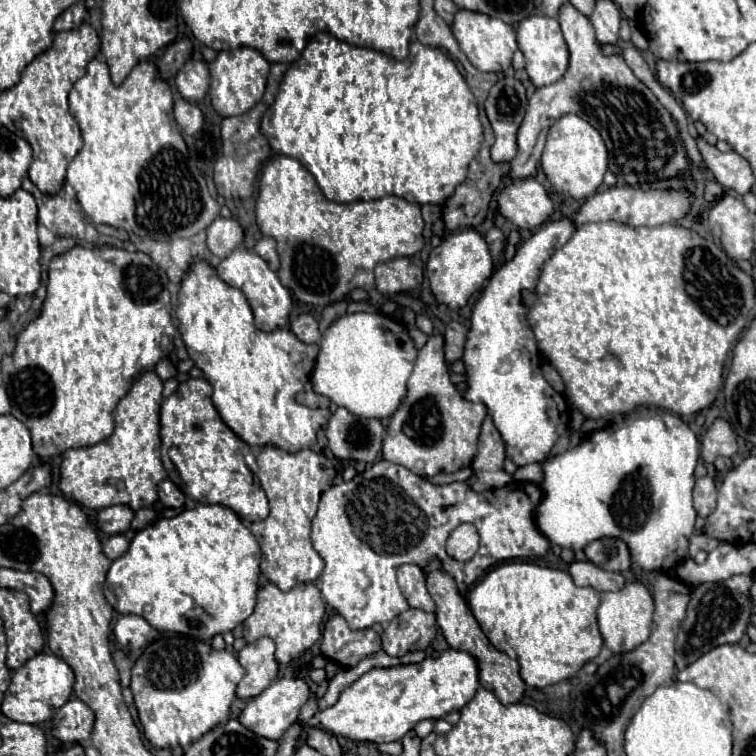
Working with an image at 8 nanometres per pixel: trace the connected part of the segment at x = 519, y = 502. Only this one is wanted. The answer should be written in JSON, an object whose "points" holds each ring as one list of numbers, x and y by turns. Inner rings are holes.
{"points":[[382,459,382,461,374,463,368,471,358,473,352,481,346,481,346,483,342,483,342,485,332,485,328,491,322,493,322,499,320,499,320,505,318,505,318,513,316,513,316,517,312,519,312,545,314,545,314,549,318,551,318,555,320,555,320,557,324,559,324,563,326,563,326,567,324,567,324,571,322,571,322,575,320,575,320,585,318,585,318,587,322,587,322,595,324,595,324,599,326,599,326,603,328,603,330,607,334,607,334,609,346,619,346,623,348,623,352,629,366,629,366,627,372,627,372,625,376,625,376,623,386,625,386,623,392,621,396,615,408,611,408,601,402,597,400,587,398,587,398,583,396,583,396,569,398,569,402,563,416,563,416,565,420,565,420,567,424,569,432,559,438,559,438,561,442,563,442,571,446,571,448,575,452,575,452,577,456,579,460,591,466,591,472,583,480,581,480,579,486,575,486,569,490,569,492,565,496,565,496,563,500,563,500,561,506,561,506,559,534,559,534,557,542,557,542,555,548,551,550,543,548,543,548,539,538,531,536,521,534,521,534,509,538,507,540,499,542,499,542,491,540,491,538,485,534,485,534,483,524,483,520,489,514,487,514,485,494,489,494,499,492,499,492,491,482,491,482,493,478,493,478,491,474,491,468,483,434,485,434,483,422,479,420,475,412,473,412,471,406,469,406,467],[460,523,478,523,478,533,480,533,480,549,478,549,476,557,470,559,470,561,464,561,464,563,460,563,460,561,456,561,456,559,450,559,450,557,446,555,446,551,444,551,444,549,446,549,446,539,448,539,448,535,450,535]]}

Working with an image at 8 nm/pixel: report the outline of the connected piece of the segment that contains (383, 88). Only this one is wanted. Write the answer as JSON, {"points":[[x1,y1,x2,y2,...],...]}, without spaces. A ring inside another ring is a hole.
{"points":[[324,31,316,33,310,39,310,43,302,51,300,59,294,61,288,67,288,71,284,73,284,79,280,83,276,101,272,103,272,107,268,107,268,111,262,117,260,131,268,139,274,153,282,153,282,155,298,159,314,175,314,179,316,179,318,187,322,189,324,197,330,199,330,201,336,201,336,203,350,203,350,201,358,201,358,199,368,201,368,199,380,199,380,197,386,197,386,195,396,195,396,197,404,197,404,199,408,199,412,203,420,203,420,205,424,205,424,203,440,205,466,179,468,165,478,155,478,149,484,141,482,125,478,121,476,99,472,91,468,89,465,78,456,69,454,61,446,53,442,53,440,49,434,49,434,47,424,47,420,41,412,41,410,55,404,61,394,61,392,57,388,57,384,53,344,43,344,41,340,41,334,35,324,33]]}

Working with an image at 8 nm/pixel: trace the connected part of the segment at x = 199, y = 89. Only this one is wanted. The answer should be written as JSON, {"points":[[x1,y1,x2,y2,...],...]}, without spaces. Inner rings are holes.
{"points":[[188,59,182,69,176,75,176,87,180,95,188,101,202,101,210,85,210,75,208,75,208,63,206,61,194,61]]}

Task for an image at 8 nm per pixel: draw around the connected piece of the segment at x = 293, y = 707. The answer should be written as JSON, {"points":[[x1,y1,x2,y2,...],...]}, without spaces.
{"points":[[282,677,276,679,266,691,262,691,258,697,250,699,240,713,240,723,248,727,250,731,256,731,256,735,264,735,266,739,280,739,288,727,292,727,300,715,302,705,310,697,310,687,302,677]]}

